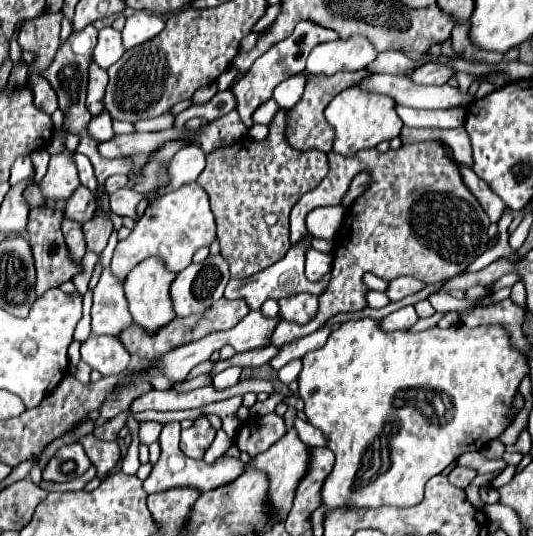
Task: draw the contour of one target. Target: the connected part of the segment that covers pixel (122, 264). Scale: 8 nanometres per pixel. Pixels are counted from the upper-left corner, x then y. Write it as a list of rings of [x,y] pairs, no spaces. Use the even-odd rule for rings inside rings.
[[[190,182],[180,186],[180,190],[170,192],[162,196],[158,202],[154,202],[146,210],[146,214],[136,222],[136,228],[130,232],[130,236],[118,242],[114,250],[114,258],[112,258],[112,272],[120,278],[126,278],[126,274],[140,260],[152,254],[158,254],[160,258],[164,258],[166,266],[172,272],[180,272],[190,264],[192,254],[200,246],[212,244],[214,238],[216,238],[216,224],[208,204],[208,196],[196,182]]]

